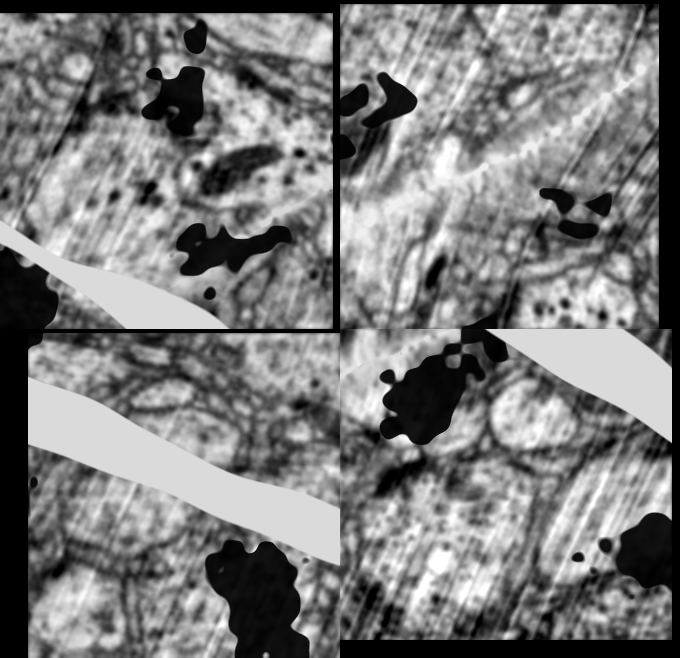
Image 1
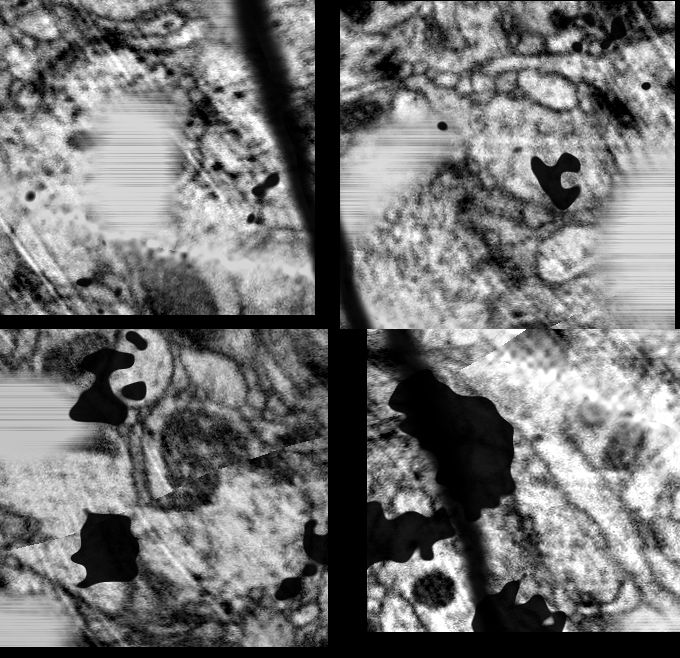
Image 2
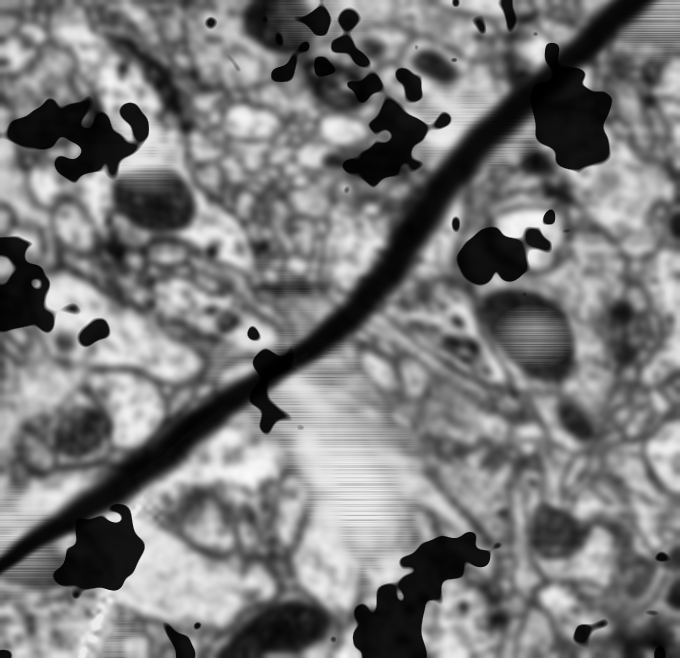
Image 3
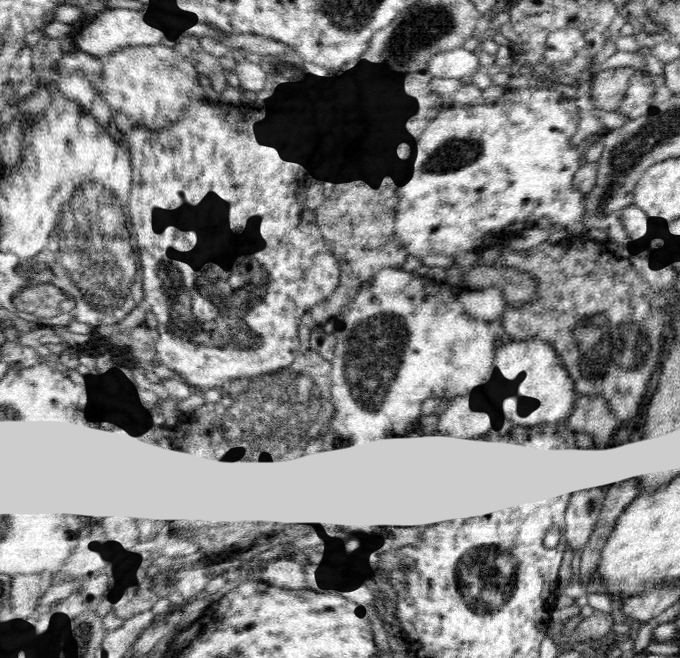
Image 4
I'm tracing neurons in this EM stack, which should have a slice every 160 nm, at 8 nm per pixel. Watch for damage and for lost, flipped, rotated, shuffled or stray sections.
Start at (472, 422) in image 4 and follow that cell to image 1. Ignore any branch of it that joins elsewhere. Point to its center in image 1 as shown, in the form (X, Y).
(457, 431)

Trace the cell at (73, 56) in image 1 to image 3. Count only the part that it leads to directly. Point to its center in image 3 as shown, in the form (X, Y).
(341, 130)

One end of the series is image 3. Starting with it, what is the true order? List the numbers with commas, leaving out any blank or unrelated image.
3, 2, 1, 4

